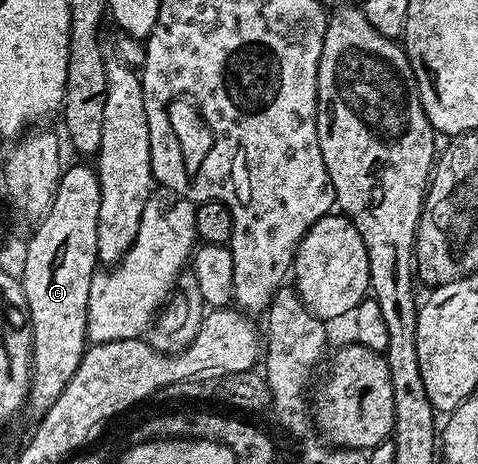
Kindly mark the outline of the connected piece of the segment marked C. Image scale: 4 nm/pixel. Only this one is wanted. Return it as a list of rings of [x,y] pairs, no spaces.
[[[80,162],[84,164],[72,164],[63,169],[60,174],[60,181],[56,187],[56,193],[52,199],[52,205],[49,206],[47,212],[44,213],[40,224],[36,228],[36,233],[28,240],[28,249],[24,252],[24,276],[22,275],[22,283],[24,285],[24,293],[26,294],[26,306],[28,307],[28,317],[32,323],[32,380],[28,384],[28,402],[27,411],[33,412],[36,418],[43,416],[46,410],[50,410],[50,406],[54,406],[54,402],[58,398],[58,394],[62,394],[62,390],[66,386],[66,382],[70,382],[70,378],[74,378],[74,370],[78,370],[78,362],[82,362],[84,350],[89,343],[88,339],[88,299],[90,298],[90,282],[92,277],[98,271],[98,261],[96,258],[96,247],[98,246],[98,202],[100,201],[100,183],[96,177],[96,169],[91,163]]]

